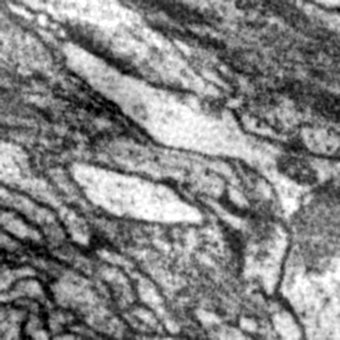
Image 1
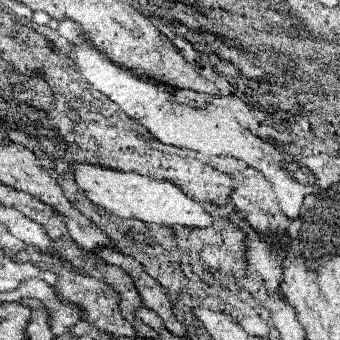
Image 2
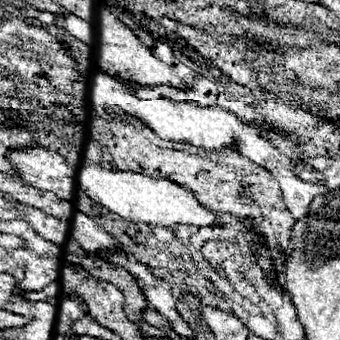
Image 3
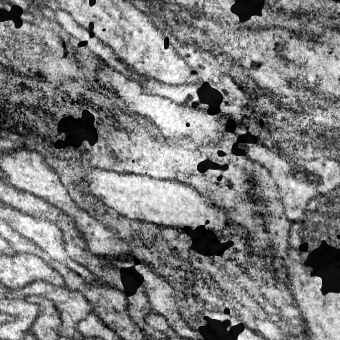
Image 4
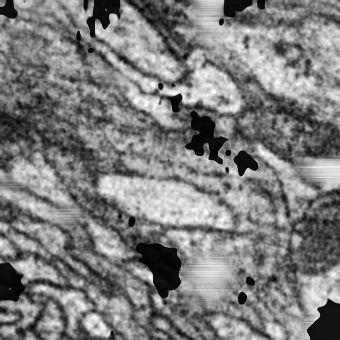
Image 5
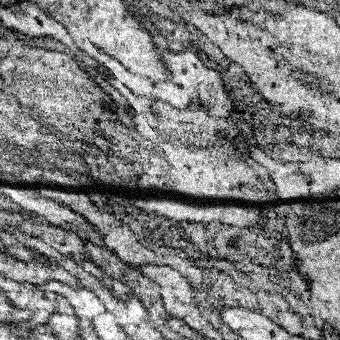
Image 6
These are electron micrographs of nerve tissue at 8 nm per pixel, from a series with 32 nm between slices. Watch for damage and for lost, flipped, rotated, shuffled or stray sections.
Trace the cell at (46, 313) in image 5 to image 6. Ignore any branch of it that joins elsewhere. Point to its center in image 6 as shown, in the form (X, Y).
(62, 323)

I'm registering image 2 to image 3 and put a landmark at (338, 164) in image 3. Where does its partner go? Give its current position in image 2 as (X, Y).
(332, 165)

